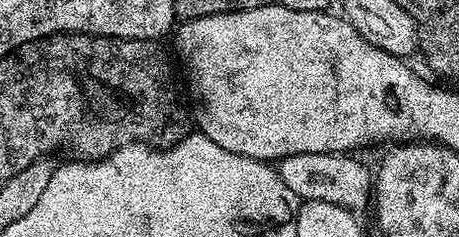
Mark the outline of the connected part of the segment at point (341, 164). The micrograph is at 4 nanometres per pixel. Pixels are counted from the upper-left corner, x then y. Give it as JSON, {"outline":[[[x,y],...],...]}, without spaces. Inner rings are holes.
{"outline":[[[290,153],[287,157],[283,157],[281,161],[277,162],[276,168],[278,174],[280,175],[280,179],[284,179],[284,183],[288,183],[288,189],[295,193],[298,196],[299,202],[303,201],[319,201],[320,203],[336,203],[340,207],[344,207],[345,209],[349,209],[351,211],[359,211],[358,209],[362,209],[371,204],[372,201],[372,169],[365,165],[362,161],[357,161],[356,156],[347,155],[345,153]]]}

